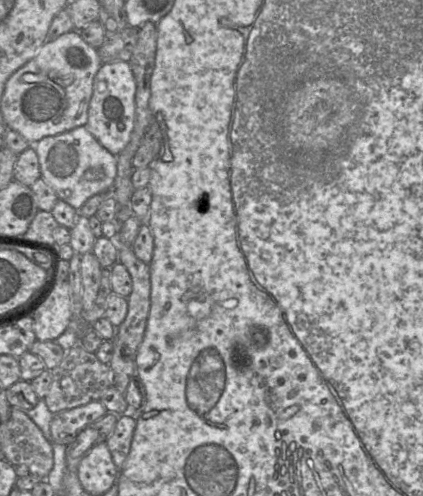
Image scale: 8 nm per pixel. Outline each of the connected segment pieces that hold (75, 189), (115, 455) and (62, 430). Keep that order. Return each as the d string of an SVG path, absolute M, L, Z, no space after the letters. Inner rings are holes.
M85 126L44 137L30 146L34 146L37 153L41 177L55 191L58 199L65 201L74 209L80 209L89 198L96 194L113 191L117 176L117 156L104 148Z
M129 416L118 417L116 425L106 441L113 461L120 473L128 459L137 421Z
M96 400L54 414L50 424L54 442L67 447L84 428L105 416L106 413L108 411L104 405Z

